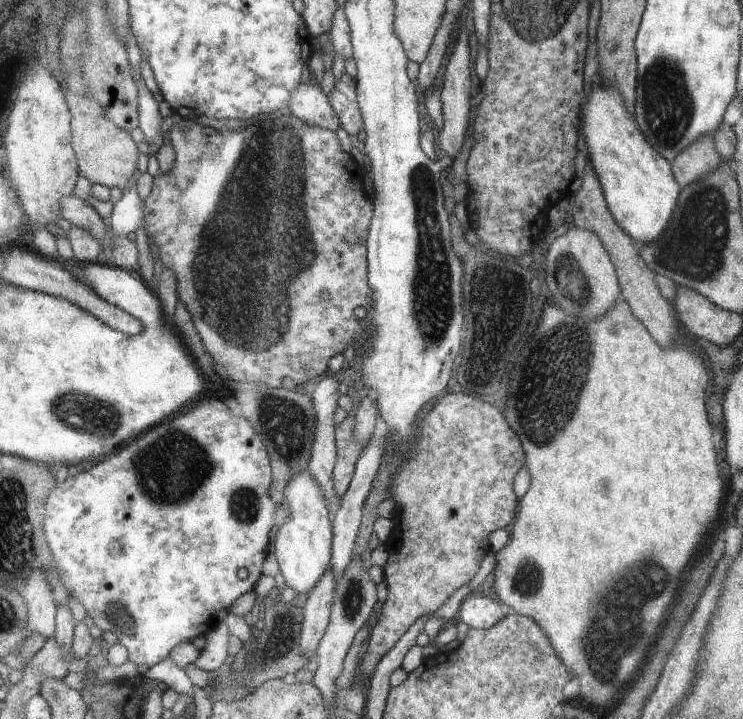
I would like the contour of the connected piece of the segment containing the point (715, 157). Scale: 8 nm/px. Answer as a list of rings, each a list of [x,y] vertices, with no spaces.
[[[702,135],[676,155],[671,170],[682,188],[713,171],[721,162],[713,136]]]

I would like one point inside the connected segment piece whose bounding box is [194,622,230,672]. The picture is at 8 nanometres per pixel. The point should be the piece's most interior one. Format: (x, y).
(214, 653)

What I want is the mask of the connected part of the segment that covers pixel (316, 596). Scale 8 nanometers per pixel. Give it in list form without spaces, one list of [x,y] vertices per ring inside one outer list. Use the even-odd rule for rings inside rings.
[[[330,566],[303,602],[299,645],[301,653],[308,658],[312,658],[318,650],[320,639],[328,626],[330,609],[335,598],[335,585],[335,576]]]

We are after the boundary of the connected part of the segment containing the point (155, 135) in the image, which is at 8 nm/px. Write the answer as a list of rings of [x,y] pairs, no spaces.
[[[141,77],[141,81],[139,82],[139,101],[140,101],[140,129],[145,135],[146,142],[155,142],[160,148],[164,143],[162,139],[162,114],[160,114],[160,100],[154,96],[154,94],[148,90],[146,87],[146,82],[143,81]]]

